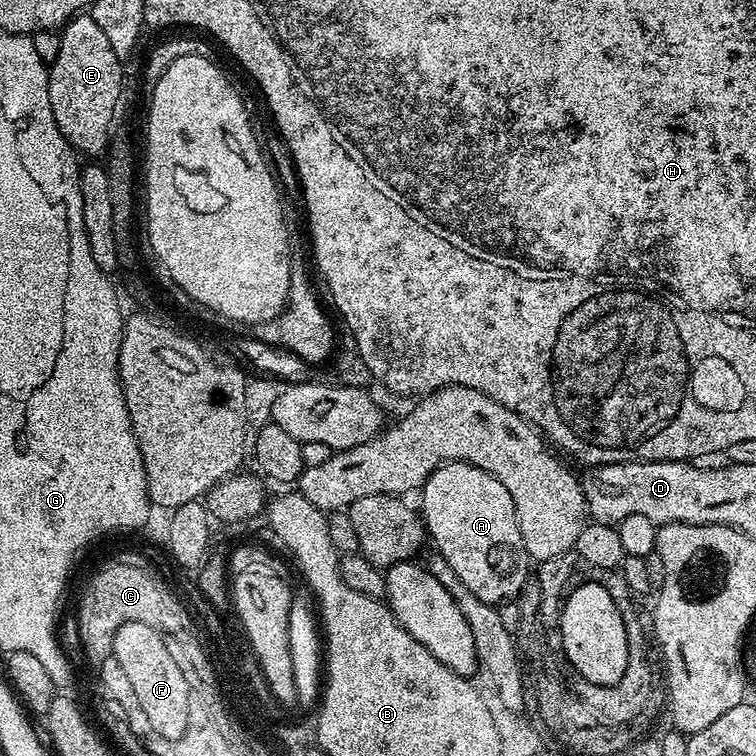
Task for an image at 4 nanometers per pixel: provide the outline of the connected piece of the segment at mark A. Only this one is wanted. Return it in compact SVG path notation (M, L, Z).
M454 461L453 464L444 464L430 476L422 489L419 511L427 532L436 543L435 551L448 563L450 570L462 578L462 586L474 594L474 598L482 598L482 602L497 606L517 599L522 586L530 579L528 564L530 557L526 546L522 542L522 534L518 526L518 518L514 510L514 498L510 498L506 486L498 482L486 470L478 466L470 466Z

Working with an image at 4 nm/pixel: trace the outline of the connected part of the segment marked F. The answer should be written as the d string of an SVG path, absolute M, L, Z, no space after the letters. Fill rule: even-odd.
M130 622L118 630L112 655L130 681L130 687L146 714L146 722L150 722L150 726L158 730L162 738L169 742L180 742L188 732L188 723L192 717L190 694L193 688L186 684L185 675L178 670L169 641L142 622Z

